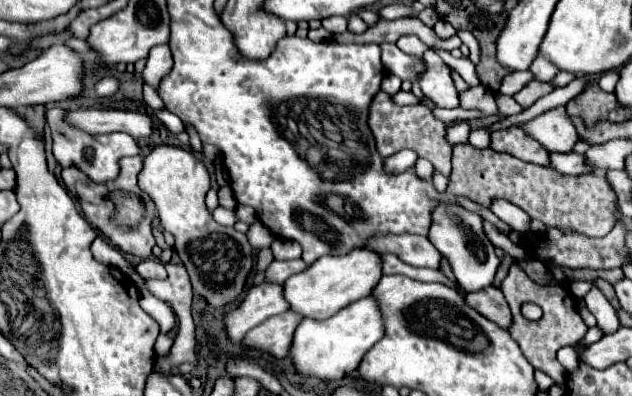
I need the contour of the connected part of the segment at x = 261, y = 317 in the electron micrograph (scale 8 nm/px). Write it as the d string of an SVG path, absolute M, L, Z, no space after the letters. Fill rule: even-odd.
M264 281L252 287L246 299L240 303L240 307L236 307L226 315L224 327L228 337L238 343L252 327L260 325L272 315L286 313L288 309L290 303L284 299L284 287L280 283Z

